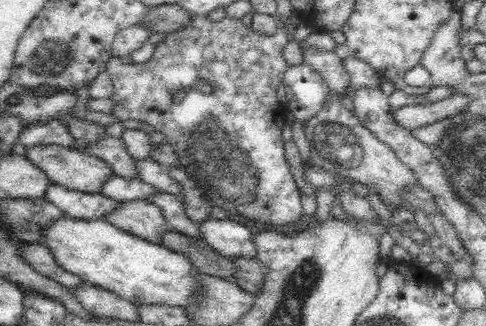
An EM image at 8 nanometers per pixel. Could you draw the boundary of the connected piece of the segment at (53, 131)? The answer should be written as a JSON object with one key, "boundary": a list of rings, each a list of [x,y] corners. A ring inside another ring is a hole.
{"boundary":[[[53,119],[46,124],[35,124],[25,128],[19,134],[17,142],[25,147],[41,144],[49,145],[49,143],[63,147],[74,147],[76,139],[66,120]]]}

